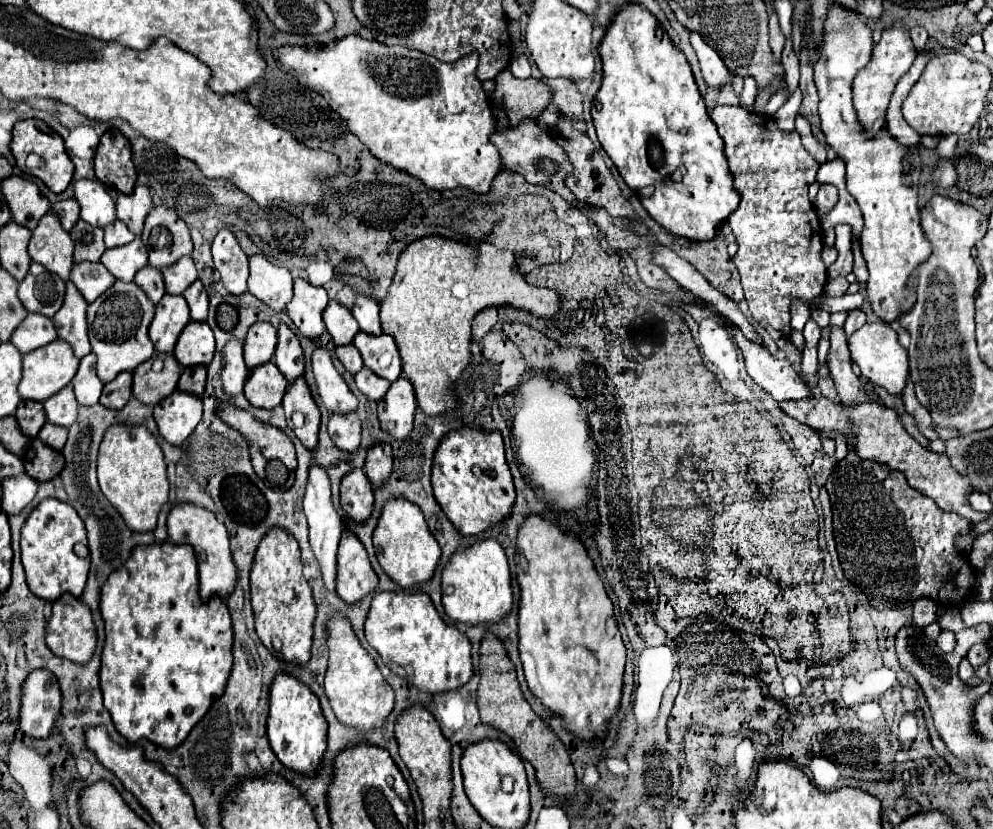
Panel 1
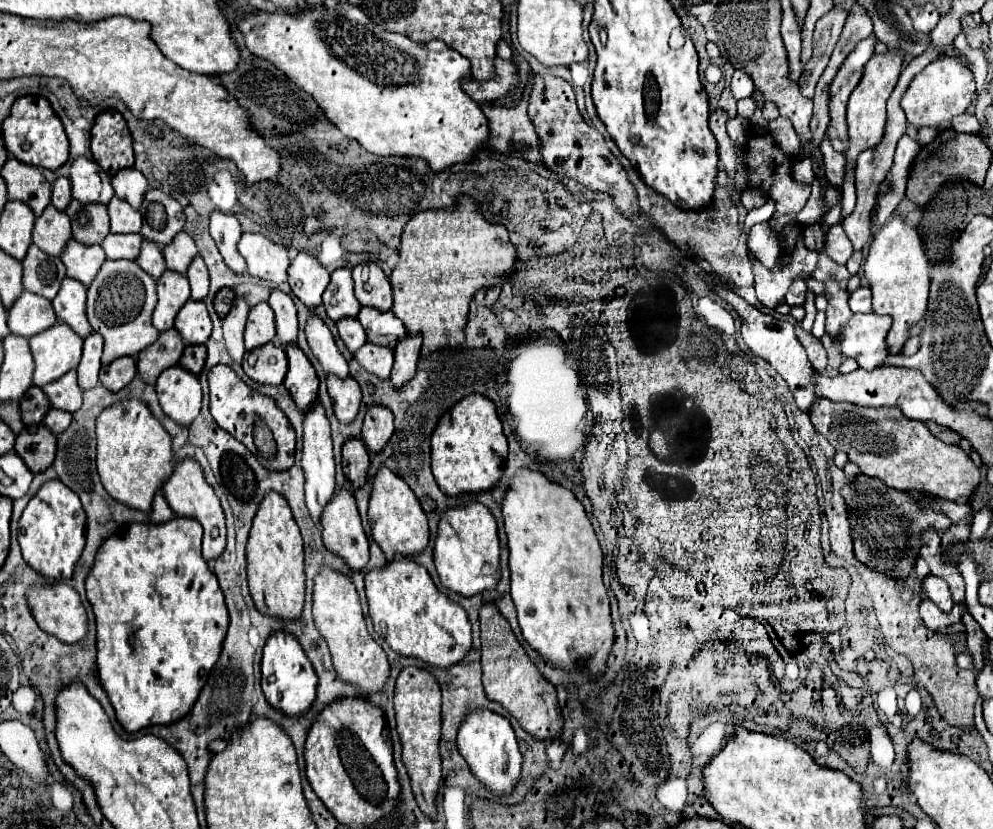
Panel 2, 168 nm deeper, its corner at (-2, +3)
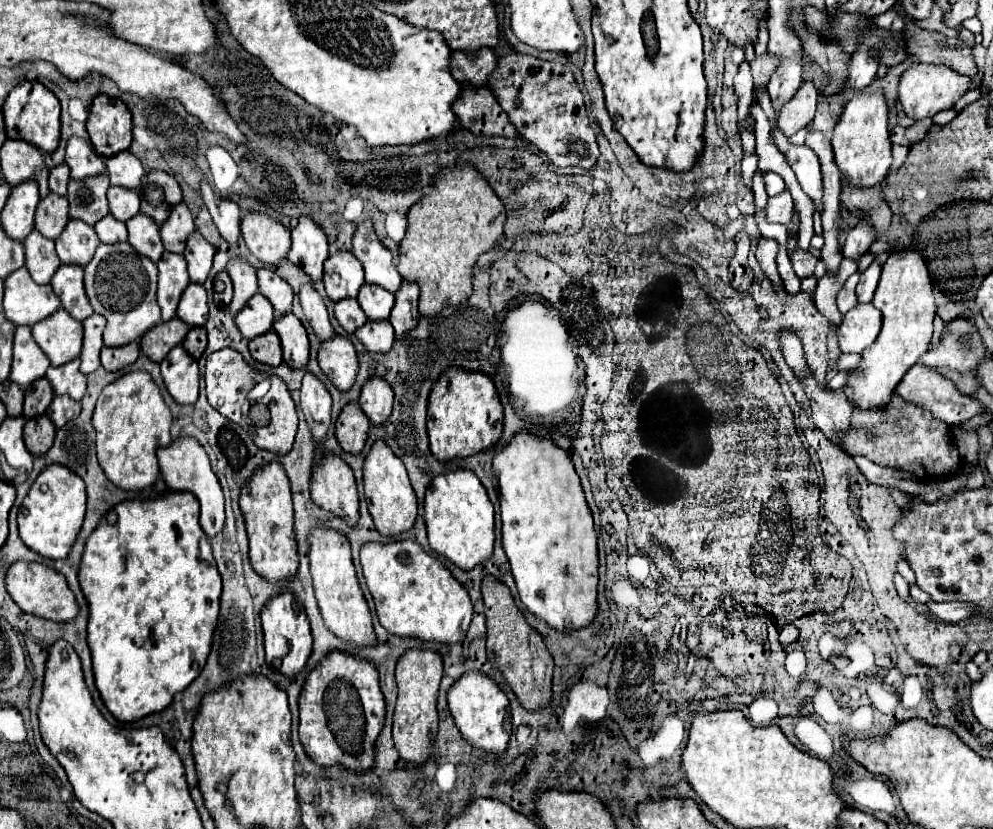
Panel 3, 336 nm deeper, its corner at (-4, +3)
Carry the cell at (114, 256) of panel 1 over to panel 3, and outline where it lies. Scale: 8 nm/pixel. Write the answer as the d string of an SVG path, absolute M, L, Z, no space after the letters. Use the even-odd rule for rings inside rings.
M111 213L107 217L103 217L103 219L99 219L99 223L95 223L95 233L97 233L99 241L103 241L103 243L127 241L125 223L119 223Z

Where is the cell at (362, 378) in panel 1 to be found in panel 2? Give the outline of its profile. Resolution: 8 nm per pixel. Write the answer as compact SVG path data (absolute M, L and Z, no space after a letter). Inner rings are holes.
M365 343L355 353L355 359L367 373L371 373L379 379L389 379L389 373L393 369L393 351L389 347Z

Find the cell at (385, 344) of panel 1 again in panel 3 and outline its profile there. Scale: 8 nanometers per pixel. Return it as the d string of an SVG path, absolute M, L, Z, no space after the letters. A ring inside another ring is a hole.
M363 283L357 301L369 319L387 319L393 307L393 295L387 289L371 283Z

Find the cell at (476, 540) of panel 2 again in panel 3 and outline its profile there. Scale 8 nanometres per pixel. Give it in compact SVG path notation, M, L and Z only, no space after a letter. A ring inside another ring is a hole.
M457 469L433 477L425 491L423 519L431 549L453 561L463 571L471 571L477 563L483 563L493 553L493 505L479 477L469 469Z

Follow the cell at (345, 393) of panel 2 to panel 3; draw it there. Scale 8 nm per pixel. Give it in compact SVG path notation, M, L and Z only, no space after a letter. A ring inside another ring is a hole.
M335 333L335 339L321 343L317 353L323 373L341 389L347 391L357 377L357 355L355 347L347 337Z

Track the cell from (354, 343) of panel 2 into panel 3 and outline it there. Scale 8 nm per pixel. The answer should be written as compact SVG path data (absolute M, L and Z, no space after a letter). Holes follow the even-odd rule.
M341 299L339 303L335 303L335 317L347 333L353 333L357 327L361 327L367 321L357 299Z

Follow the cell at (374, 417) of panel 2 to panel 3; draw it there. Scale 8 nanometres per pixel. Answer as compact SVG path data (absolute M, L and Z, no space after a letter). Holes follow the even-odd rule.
M373 375L371 379L367 379L367 383L361 389L359 405L373 425L383 423L385 419L389 419L393 409L391 385L383 377Z

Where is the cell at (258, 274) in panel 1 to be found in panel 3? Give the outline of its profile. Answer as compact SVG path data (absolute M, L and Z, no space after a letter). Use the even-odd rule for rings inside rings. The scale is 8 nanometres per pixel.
M251 211L241 219L241 235L251 253L271 265L281 261L291 249L289 229L259 211Z

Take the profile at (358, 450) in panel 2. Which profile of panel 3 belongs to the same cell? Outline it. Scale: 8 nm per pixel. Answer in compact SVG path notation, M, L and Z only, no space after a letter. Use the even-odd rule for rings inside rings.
M359 403L345 405L335 423L335 437L341 449L349 453L359 453L365 445L367 431L369 431L369 419L361 411Z

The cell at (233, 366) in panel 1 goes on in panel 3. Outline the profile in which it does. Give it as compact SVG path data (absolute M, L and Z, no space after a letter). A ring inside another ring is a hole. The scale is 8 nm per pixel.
M237 255L231 257L231 263L227 263L227 273L233 281L233 301L229 305L229 313L231 317L235 317L239 313L239 309L247 303L247 299L251 299L259 287L257 287L257 275L255 275L255 267L251 263L247 263L245 259L239 259Z

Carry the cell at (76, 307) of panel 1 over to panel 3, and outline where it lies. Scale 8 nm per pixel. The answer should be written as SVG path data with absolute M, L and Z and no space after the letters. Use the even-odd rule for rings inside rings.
M63 263L57 269L55 277L51 279L51 287L61 299L61 305L67 307L67 311L77 321L85 321L89 315L93 315L93 309L89 305L89 299L83 287L83 267Z

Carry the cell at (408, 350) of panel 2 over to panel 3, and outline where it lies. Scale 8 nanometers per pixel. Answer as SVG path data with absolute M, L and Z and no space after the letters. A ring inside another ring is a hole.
M403 281L399 291L395 293L395 307L391 309L389 323L395 329L395 335L405 335L409 329L413 329L419 321L417 311L417 299L419 299L419 287L415 281Z

